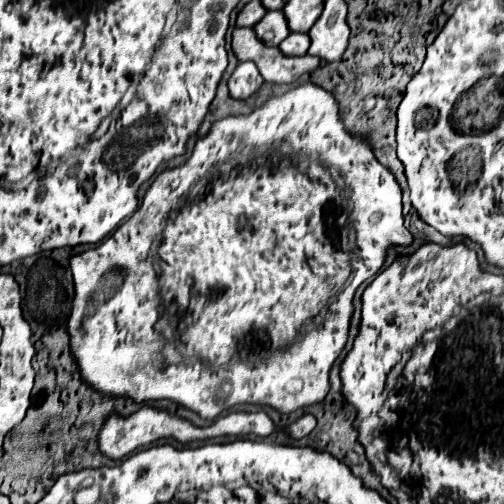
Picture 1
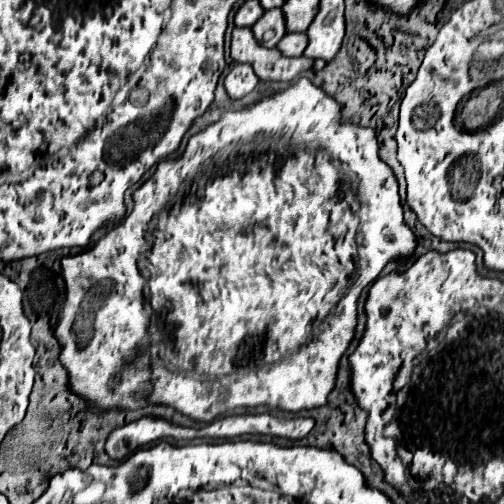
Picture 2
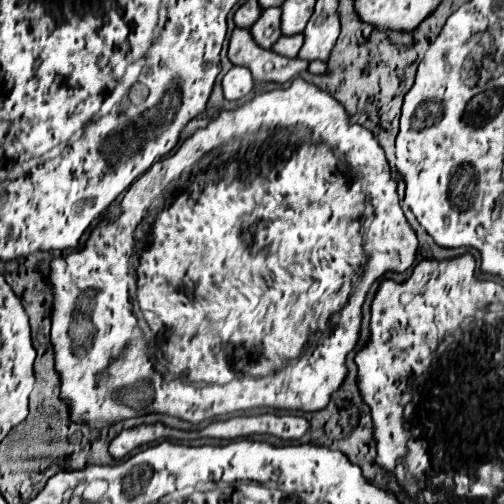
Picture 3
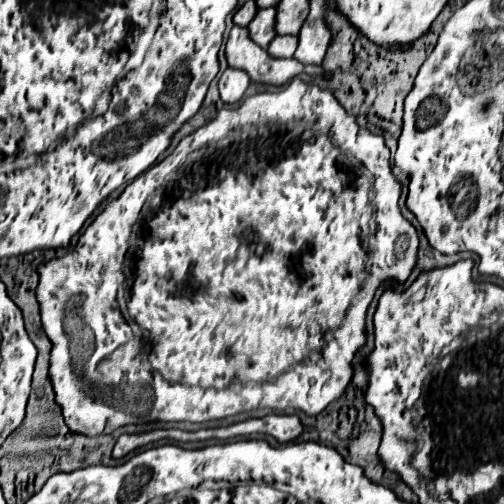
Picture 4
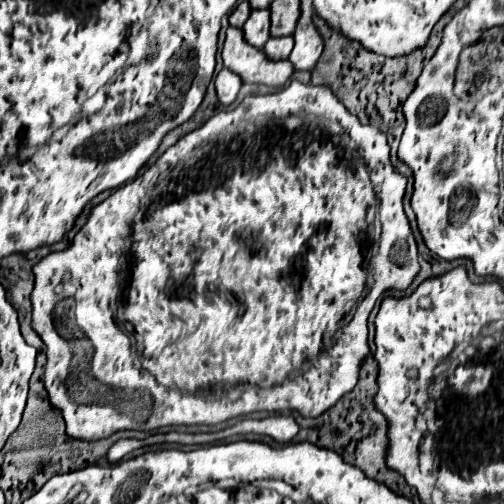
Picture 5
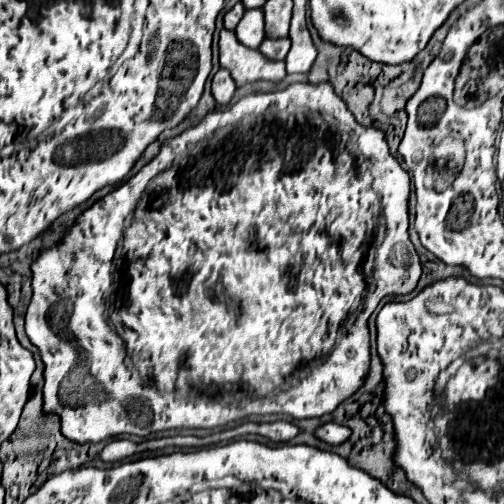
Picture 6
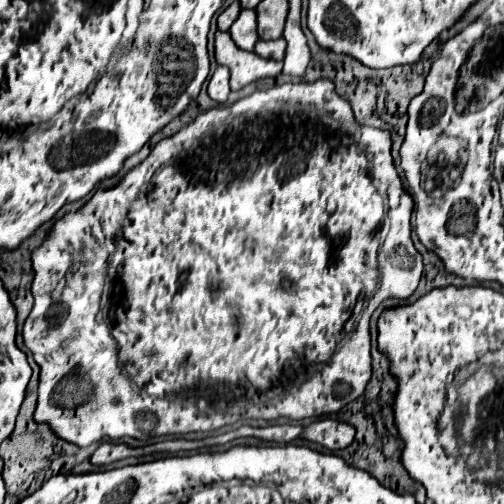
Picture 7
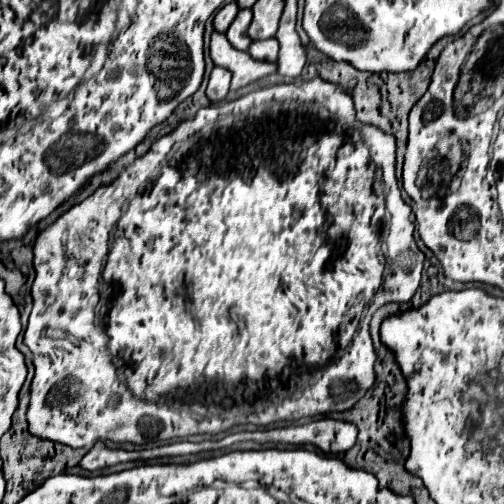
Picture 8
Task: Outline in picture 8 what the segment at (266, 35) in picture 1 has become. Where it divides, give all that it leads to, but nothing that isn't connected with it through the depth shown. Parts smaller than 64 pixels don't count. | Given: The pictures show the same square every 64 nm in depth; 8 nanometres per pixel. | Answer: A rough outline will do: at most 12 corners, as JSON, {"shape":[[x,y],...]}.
{"shape":[[240,10],[226,36],[238,50],[252,44],[248,28],[252,12]]}

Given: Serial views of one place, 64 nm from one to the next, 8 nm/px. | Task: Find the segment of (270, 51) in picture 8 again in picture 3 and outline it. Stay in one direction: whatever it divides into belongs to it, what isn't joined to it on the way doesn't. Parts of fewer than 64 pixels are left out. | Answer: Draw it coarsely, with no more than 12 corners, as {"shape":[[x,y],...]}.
{"shape":[[302,34],[280,36],[272,46],[274,52],[290,52],[284,56],[298,56],[304,44]]}

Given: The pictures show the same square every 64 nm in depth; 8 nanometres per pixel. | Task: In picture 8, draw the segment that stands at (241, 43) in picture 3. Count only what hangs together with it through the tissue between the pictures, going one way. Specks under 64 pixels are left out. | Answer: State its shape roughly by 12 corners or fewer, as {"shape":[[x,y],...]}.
{"shape":[[214,32],[210,56],[232,72],[230,90],[244,88],[278,68],[236,50],[226,34]]}

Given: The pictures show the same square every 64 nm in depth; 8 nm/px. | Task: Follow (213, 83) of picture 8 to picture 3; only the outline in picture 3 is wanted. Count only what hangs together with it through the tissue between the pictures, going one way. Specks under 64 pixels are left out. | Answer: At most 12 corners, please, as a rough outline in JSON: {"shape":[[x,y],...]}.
{"shape":[[232,66],[222,78],[224,98],[240,100],[254,88],[252,72]]}

